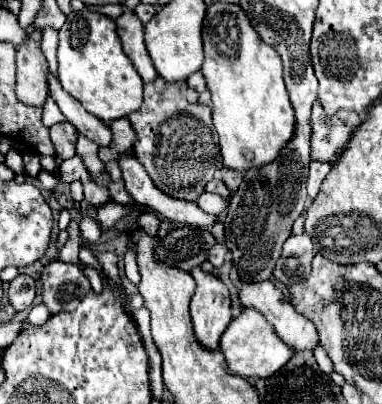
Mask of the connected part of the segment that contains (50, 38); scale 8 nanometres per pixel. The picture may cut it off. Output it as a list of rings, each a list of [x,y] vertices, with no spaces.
[[[43,28],[43,44],[41,50],[49,62],[49,70],[51,74],[57,78],[57,30],[53,28]]]

